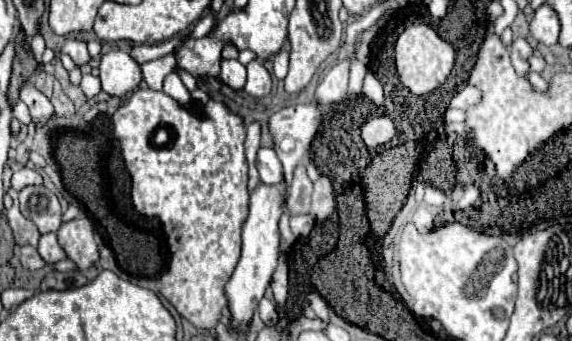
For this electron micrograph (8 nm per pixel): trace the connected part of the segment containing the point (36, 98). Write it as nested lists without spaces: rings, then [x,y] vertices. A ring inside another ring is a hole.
[[[31,80],[25,82],[25,86],[21,88],[21,100],[29,106],[31,120],[33,120],[33,124],[35,124],[37,128],[45,126],[45,124],[49,122],[49,118],[53,116],[53,106],[51,106],[49,98],[47,98],[43,92],[39,92],[39,90],[31,84]]]

